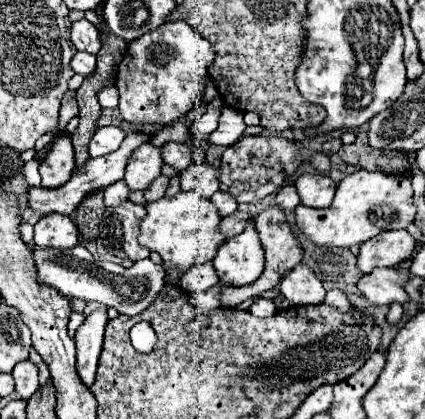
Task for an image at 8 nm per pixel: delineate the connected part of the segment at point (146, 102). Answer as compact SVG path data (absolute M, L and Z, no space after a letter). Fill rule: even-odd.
M185 21L163 23L155 31L149 31L147 35L135 39L135 43L127 43L127 53L119 63L119 73L115 81L115 87L119 89L121 117L129 123L169 125L171 121L187 115L187 111L199 101L203 93L205 75L213 59L215 59L215 51L211 49L211 45Z

